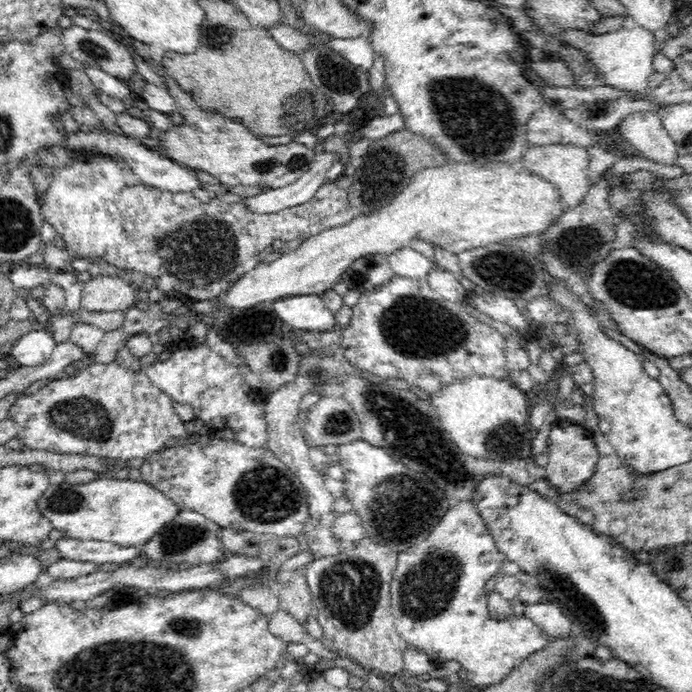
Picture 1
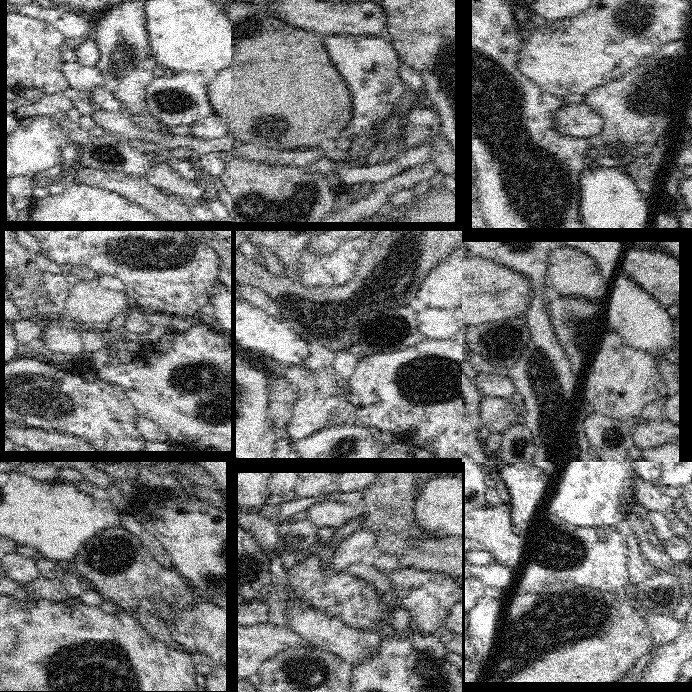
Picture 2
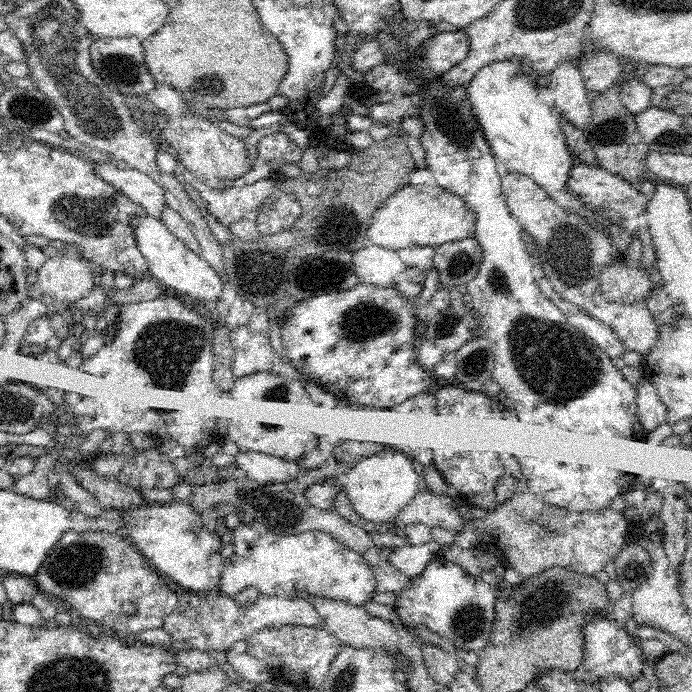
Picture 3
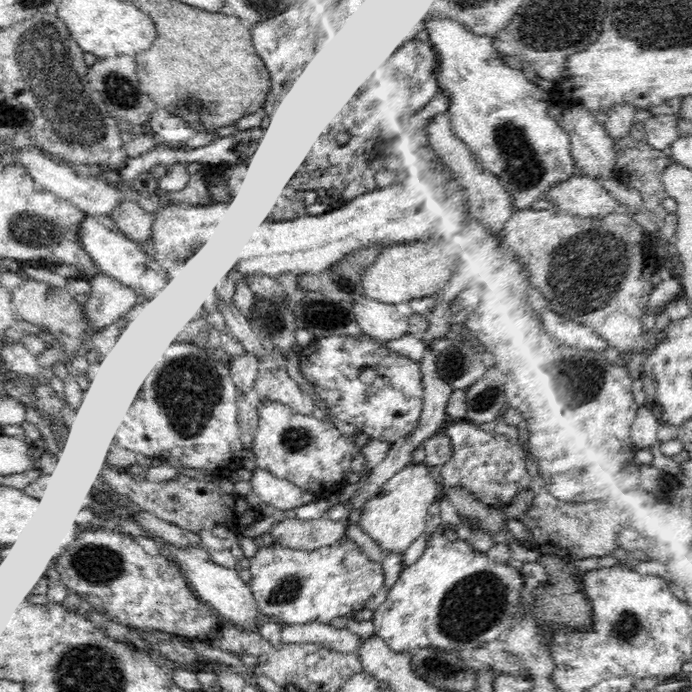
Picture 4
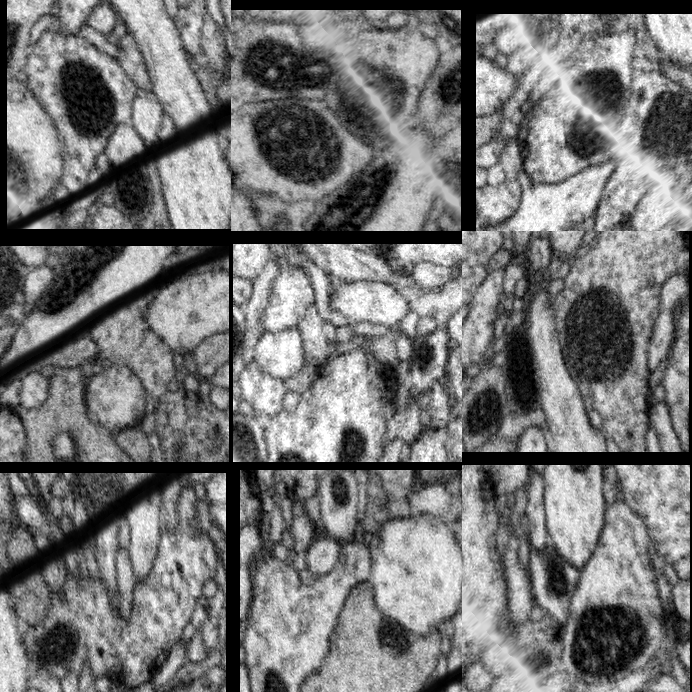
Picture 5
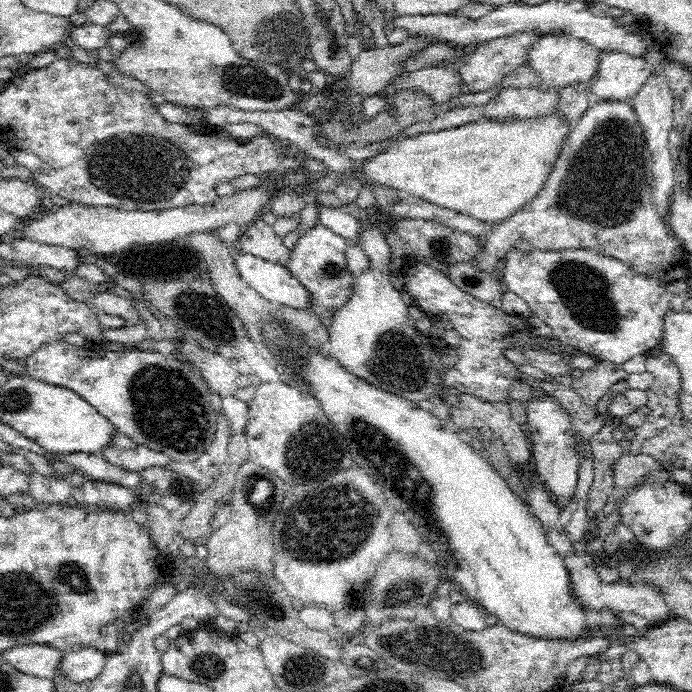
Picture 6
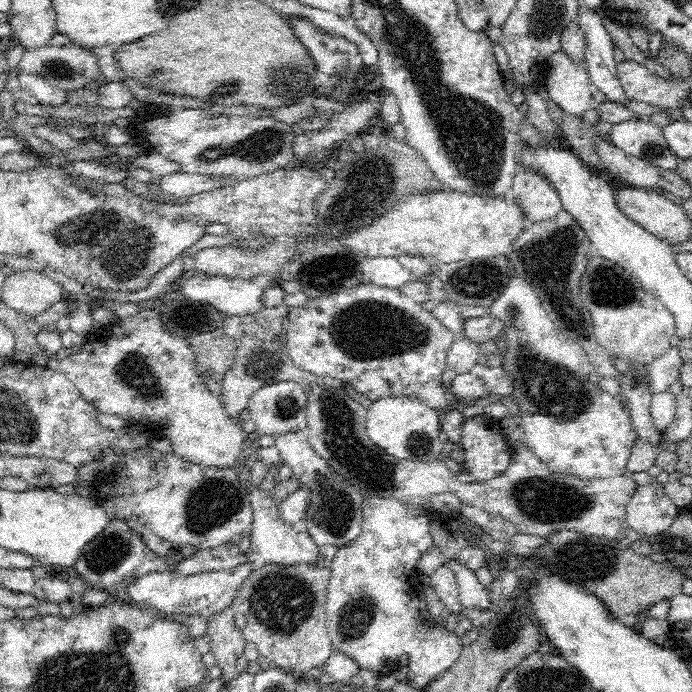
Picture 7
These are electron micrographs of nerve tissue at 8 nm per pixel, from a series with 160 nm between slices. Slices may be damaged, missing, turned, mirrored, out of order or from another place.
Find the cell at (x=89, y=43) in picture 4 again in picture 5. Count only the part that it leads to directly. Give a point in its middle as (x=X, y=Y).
(x=418, y=571)

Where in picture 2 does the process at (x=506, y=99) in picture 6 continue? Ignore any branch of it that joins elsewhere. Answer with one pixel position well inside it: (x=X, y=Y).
(x=571, y=273)

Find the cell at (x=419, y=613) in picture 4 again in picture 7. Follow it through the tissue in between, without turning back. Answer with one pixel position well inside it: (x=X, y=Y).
(x=473, y=594)

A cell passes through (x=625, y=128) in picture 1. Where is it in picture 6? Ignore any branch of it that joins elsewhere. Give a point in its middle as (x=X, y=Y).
(x=563, y=59)

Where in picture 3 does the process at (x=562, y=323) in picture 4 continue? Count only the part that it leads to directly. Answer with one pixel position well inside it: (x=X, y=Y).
(x=604, y=335)

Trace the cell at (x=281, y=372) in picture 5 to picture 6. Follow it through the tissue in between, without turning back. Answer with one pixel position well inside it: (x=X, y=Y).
(x=618, y=76)

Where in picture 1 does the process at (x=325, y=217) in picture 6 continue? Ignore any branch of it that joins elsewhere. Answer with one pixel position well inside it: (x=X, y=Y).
(x=408, y=263)

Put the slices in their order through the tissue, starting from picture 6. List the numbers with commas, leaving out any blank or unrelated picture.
6, 5, 1, 7, 2, 3, 4

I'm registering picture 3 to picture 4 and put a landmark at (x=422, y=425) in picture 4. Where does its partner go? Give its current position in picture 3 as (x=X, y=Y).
(x=400, y=390)

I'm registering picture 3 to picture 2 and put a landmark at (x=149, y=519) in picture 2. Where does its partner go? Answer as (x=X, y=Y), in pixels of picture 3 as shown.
(x=121, y=511)

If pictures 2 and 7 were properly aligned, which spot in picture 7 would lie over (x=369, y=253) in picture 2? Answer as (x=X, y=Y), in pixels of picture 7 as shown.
(x=318, y=197)

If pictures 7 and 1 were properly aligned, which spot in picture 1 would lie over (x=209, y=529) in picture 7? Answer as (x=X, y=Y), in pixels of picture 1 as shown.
(x=272, y=527)

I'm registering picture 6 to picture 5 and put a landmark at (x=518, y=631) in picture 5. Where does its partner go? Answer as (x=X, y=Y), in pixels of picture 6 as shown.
(x=149, y=508)

